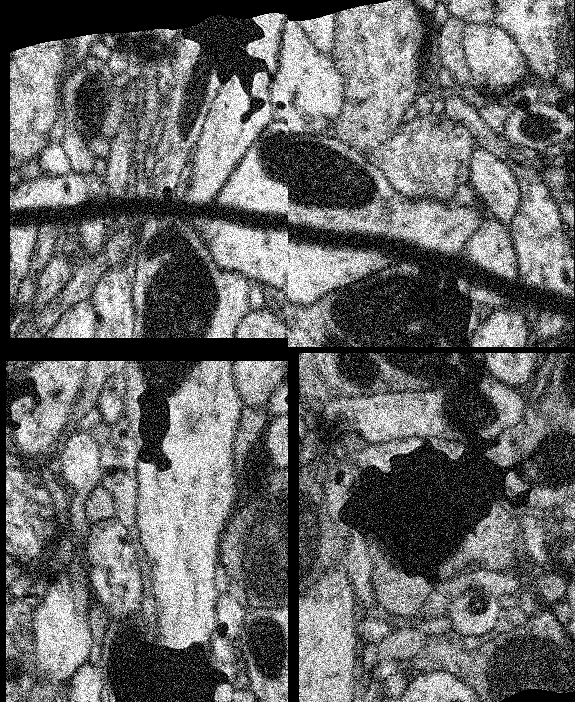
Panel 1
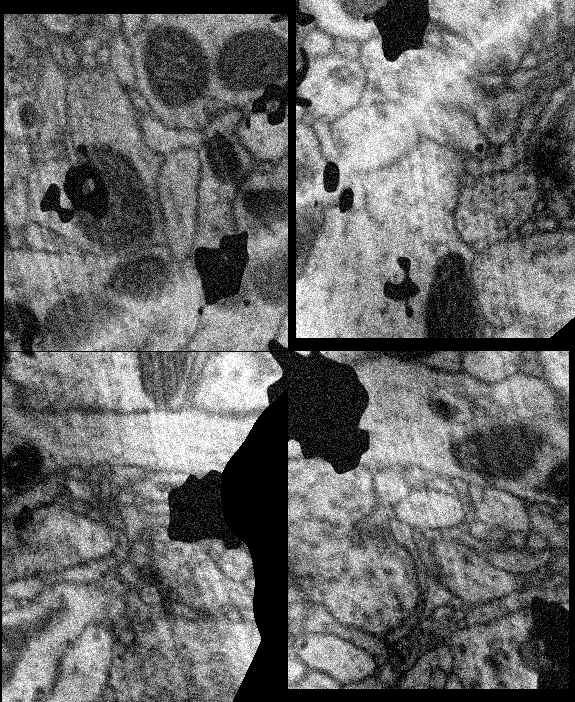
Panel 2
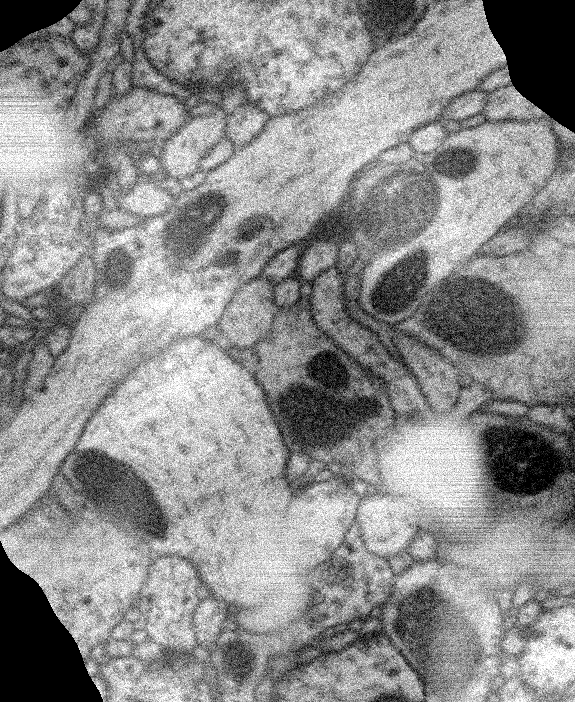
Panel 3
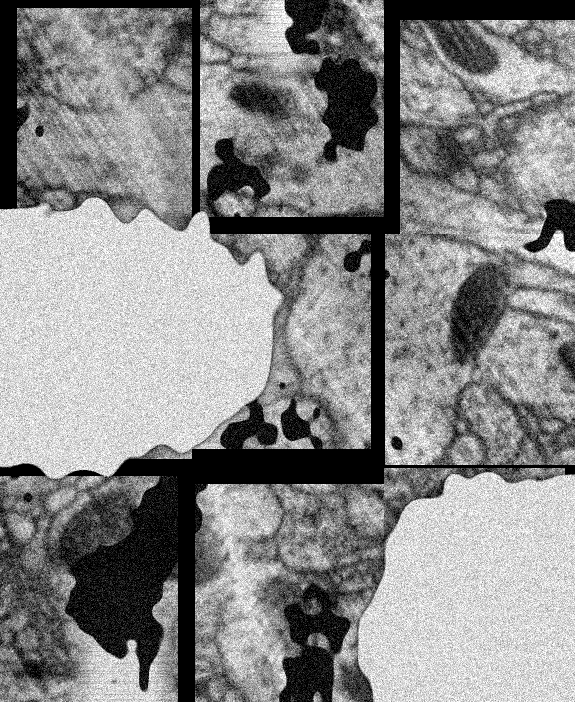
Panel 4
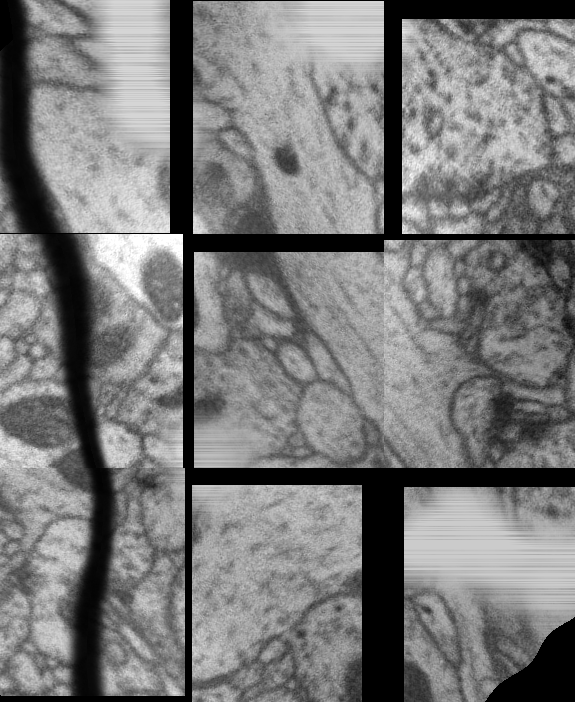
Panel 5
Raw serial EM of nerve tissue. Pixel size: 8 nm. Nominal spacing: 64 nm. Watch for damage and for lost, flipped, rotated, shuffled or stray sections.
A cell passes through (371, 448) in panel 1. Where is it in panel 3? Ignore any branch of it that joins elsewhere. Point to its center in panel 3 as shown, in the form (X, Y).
(436, 381)

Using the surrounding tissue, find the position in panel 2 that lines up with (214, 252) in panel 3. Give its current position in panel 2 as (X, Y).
(485, 423)

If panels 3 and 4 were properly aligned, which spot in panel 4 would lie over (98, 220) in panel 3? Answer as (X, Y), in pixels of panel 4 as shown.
(351, 46)

